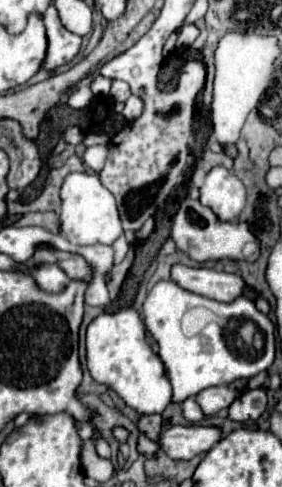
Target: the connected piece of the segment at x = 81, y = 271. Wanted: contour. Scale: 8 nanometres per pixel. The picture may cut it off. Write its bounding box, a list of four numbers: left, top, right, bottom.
[34,247,94,283]

